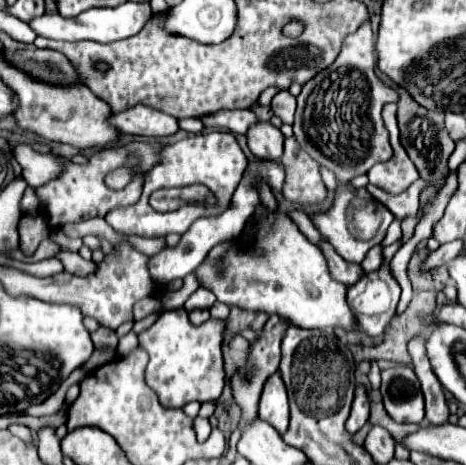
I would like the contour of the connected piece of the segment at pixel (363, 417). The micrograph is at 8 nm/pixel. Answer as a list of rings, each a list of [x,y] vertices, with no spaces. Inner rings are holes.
[[[358,386],[350,416],[346,420],[346,432],[356,434],[368,422],[368,412],[370,412],[370,406],[368,406],[368,398],[366,398],[366,390],[362,386]]]

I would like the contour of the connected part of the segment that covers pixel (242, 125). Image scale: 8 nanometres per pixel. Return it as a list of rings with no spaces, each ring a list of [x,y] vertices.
[[[244,108],[244,110],[220,110],[214,114],[202,116],[204,126],[224,126],[234,134],[246,134],[248,126],[256,120],[258,118],[248,108]]]

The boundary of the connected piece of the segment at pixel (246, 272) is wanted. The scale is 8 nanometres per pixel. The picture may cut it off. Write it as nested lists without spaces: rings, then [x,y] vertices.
[[[258,206],[258,236],[254,248],[256,252],[238,252],[236,248],[222,256],[222,262],[232,258],[232,266],[220,276],[216,274],[216,264],[202,264],[196,274],[202,286],[208,286],[218,302],[228,306],[238,306],[250,312],[278,314],[286,318],[292,326],[308,330],[344,328],[346,332],[356,330],[356,318],[348,306],[346,292],[348,286],[334,280],[326,256],[322,250],[308,242],[308,238],[298,230],[298,226],[278,212],[266,212]]]

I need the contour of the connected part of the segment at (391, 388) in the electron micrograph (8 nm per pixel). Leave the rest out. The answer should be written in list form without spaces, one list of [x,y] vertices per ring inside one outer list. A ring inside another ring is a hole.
[[[398,364],[394,368],[382,370],[380,392],[386,412],[396,422],[420,424],[424,420],[424,398],[412,366]]]

